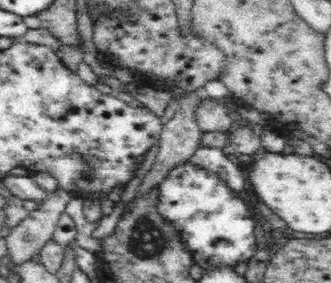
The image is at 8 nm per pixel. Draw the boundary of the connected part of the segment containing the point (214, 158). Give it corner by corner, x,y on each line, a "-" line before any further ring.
209,143
201,145
192,155
191,159
194,164
208,168
210,171
218,172
222,180
228,184
233,191
241,191
244,188
246,179
242,169
238,167
238,162
231,158
227,150
214,148

